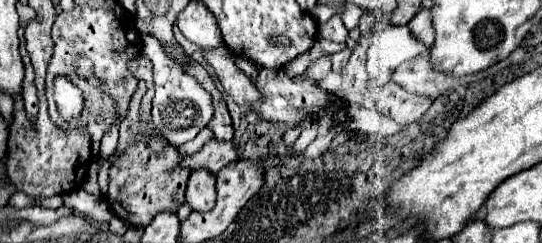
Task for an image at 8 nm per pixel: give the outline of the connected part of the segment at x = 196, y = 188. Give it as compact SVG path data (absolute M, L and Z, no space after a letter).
M193 170L187 184L187 204L193 210L209 210L213 208L215 198L215 176L209 170Z

